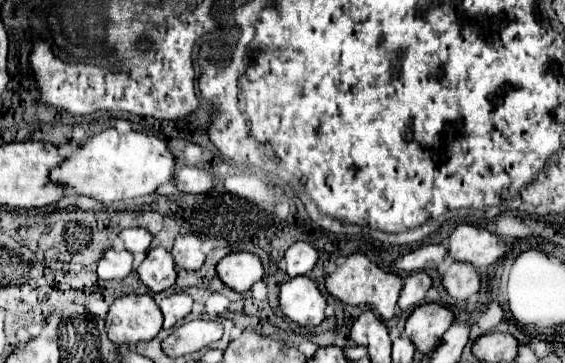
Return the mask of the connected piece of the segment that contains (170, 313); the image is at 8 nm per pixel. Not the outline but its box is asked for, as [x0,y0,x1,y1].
[160,294,192,330]

